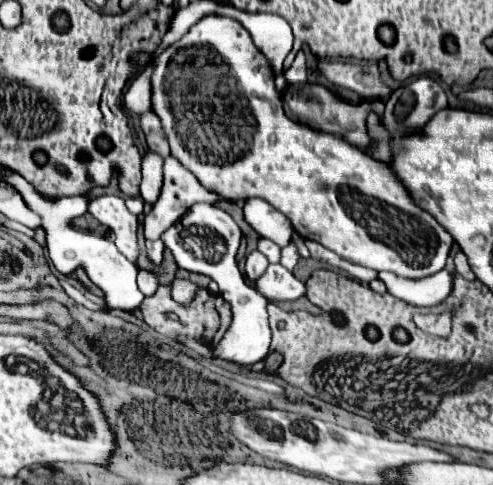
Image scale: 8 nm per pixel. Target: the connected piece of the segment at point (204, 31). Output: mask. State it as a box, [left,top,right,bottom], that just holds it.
[151,16,453,278]

